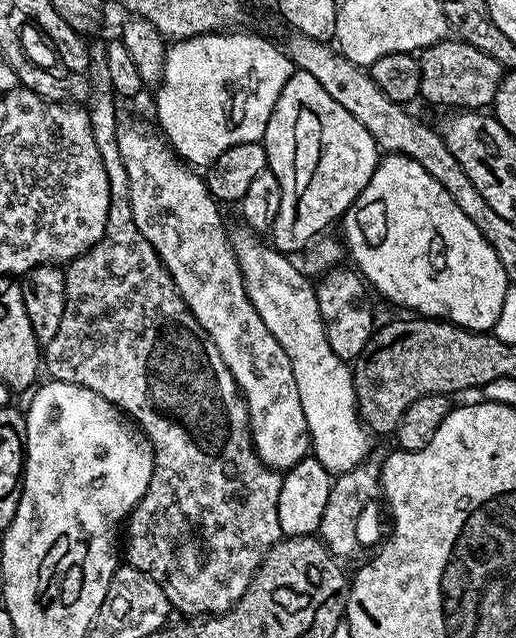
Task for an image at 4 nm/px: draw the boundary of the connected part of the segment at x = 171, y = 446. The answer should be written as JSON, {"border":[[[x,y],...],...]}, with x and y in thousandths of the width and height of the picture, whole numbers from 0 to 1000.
{"border":[[[178,72],[174,78],[174,102],[169,121],[178,122],[178,155],[167,160],[167,171],[174,182],[174,201],[182,207],[182,226],[190,226],[190,238],[198,245],[198,257],[205,263],[205,276],[213,282],[213,326],[205,339],[205,364],[190,382],[182,382],[165,398],[151,401],[143,409],[130,412],[124,437],[128,439],[128,489],[120,489],[120,508],[112,520],[105,520],[105,533],[97,533],[93,542],[83,544],[81,567],[95,580],[99,591],[112,599],[134,599],[174,608],[190,614],[205,627],[213,627],[231,643],[238,643],[242,650],[266,668],[277,674],[279,682],[295,696],[295,745],[291,759],[267,784],[267,790],[248,807],[244,826],[248,824],[248,875],[246,886],[267,890],[283,897],[302,914],[314,928],[329,940],[335,958],[351,956],[364,966],[417,966],[434,962],[452,947],[465,939],[477,928],[477,922],[488,914],[488,906],[496,895],[504,892],[504,882],[523,865],[523,859],[535,850],[541,850],[547,839],[543,823],[539,821],[539,771],[547,743],[541,737],[525,737],[504,716],[496,713],[496,704],[488,694],[488,672],[481,663],[481,635],[473,632],[473,621],[465,610],[457,607],[453,589],[446,577],[430,564],[415,533],[376,502],[368,483],[353,470],[353,464],[341,455],[337,439],[329,433],[326,422],[314,414],[306,395],[267,364],[267,351],[260,351],[260,332],[252,326],[252,295],[248,293],[248,277],[244,276],[244,257],[236,257],[236,238],[229,238],[229,201],[234,190],[225,185],[225,160],[221,143],[213,132],[213,107],[205,107],[205,88],[202,86],[203,74]]]}

